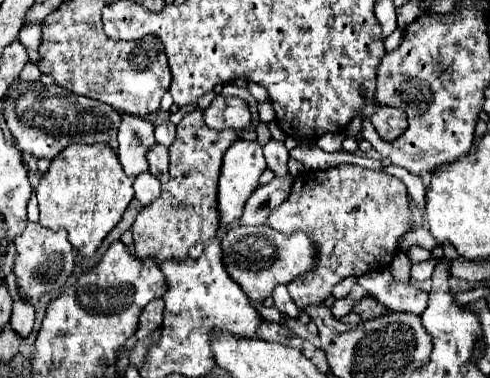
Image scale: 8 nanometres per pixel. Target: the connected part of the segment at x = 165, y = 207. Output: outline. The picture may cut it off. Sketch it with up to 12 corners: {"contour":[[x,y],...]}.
{"contour":[[184,115],[170,181],[132,225],[134,253],[182,261],[220,227],[234,129]]}

